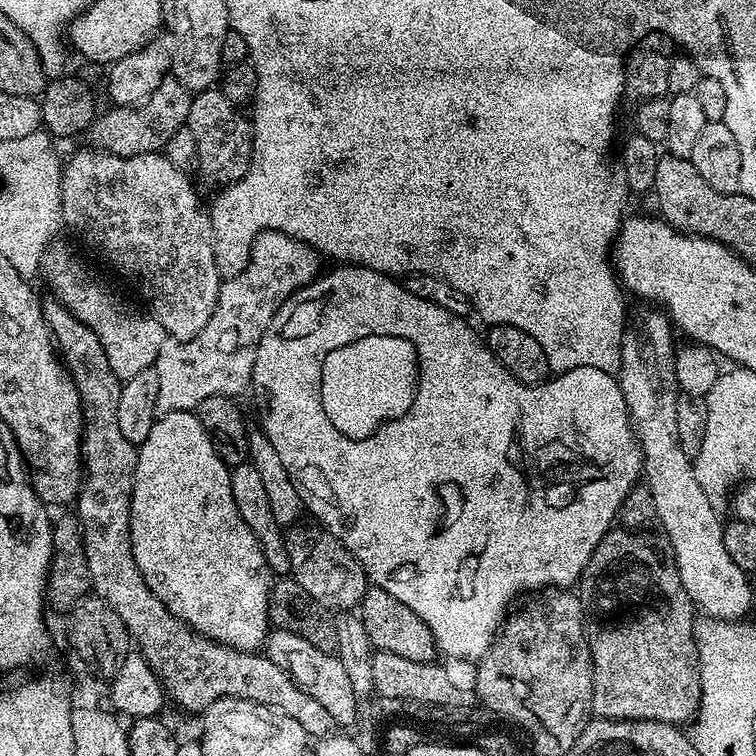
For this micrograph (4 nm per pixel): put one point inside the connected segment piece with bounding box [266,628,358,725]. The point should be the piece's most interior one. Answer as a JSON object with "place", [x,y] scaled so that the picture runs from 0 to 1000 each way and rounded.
{"place":[425,892]}

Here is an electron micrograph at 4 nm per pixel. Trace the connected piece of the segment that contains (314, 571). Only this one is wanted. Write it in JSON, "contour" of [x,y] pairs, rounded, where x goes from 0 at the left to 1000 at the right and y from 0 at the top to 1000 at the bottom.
{"contour":[[[418,690],[402,692],[385,694],[376,710],[376,721],[384,738],[385,766],[392,769],[393,778],[410,786],[410,791],[415,791],[435,807],[470,806],[489,775],[481,751],[433,698]]]}

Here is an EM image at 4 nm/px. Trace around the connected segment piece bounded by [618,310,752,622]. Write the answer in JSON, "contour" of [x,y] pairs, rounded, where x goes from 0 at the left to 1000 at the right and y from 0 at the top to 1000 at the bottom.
{"contour":[[[862,410],[868,413],[847,413],[841,419],[835,419],[833,427],[825,435],[825,446],[820,454],[820,484],[817,488],[817,501],[820,515],[823,516],[823,526],[828,526],[828,542],[831,552],[836,556],[836,573],[841,577],[841,583],[847,587],[847,602],[849,604],[849,630],[857,642],[857,652],[862,656],[862,663],[868,671],[868,688],[870,693],[878,697],[878,704],[884,708],[882,724],[886,726],[886,734],[897,749],[897,759],[902,765],[902,775],[907,775],[907,786],[915,792],[917,800],[922,806],[931,808],[930,813],[937,817],[946,817],[952,823],[974,823],[989,810],[989,803],[995,799],[995,780],[989,775],[992,767],[991,758],[983,757],[976,749],[971,749],[971,742],[966,739],[966,733],[960,733],[960,722],[958,721],[958,693],[950,679],[948,668],[939,664],[939,659],[934,659],[934,648],[929,648],[929,643],[923,643],[923,632],[918,632],[918,622],[915,620],[915,608],[911,599],[902,595],[902,590],[897,585],[897,562],[892,554],[892,542],[894,541],[894,525],[897,515],[894,501],[892,500],[892,454],[889,455],[890,430],[886,427],[882,417],[873,410]]]}

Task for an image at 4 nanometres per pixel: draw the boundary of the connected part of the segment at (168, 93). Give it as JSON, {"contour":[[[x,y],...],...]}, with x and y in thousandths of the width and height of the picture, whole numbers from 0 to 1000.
{"contour":[[[224,98],[192,132],[179,140],[148,140],[144,148],[134,147],[119,165],[120,189],[128,197],[152,206],[181,206],[200,201],[216,202],[221,197],[225,183],[237,169],[249,163],[255,123],[233,107]]]}

